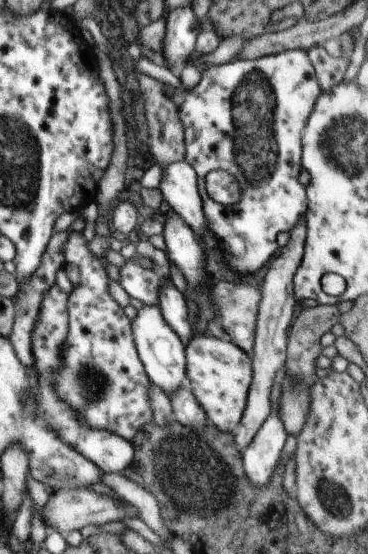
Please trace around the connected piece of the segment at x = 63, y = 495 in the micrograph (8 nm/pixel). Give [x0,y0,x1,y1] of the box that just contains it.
[43,488,138,536]

